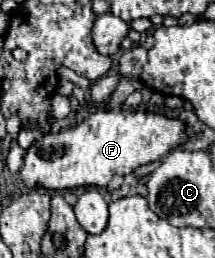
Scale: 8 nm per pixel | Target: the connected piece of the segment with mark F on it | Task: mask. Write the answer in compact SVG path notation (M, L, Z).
M136 109L96 111L80 125L58 133L48 133L42 141L36 141L26 151L20 177L26 187L42 185L52 191L106 187L112 175L128 175L140 165L158 161L182 141L186 141L186 131L184 123L178 119Z

